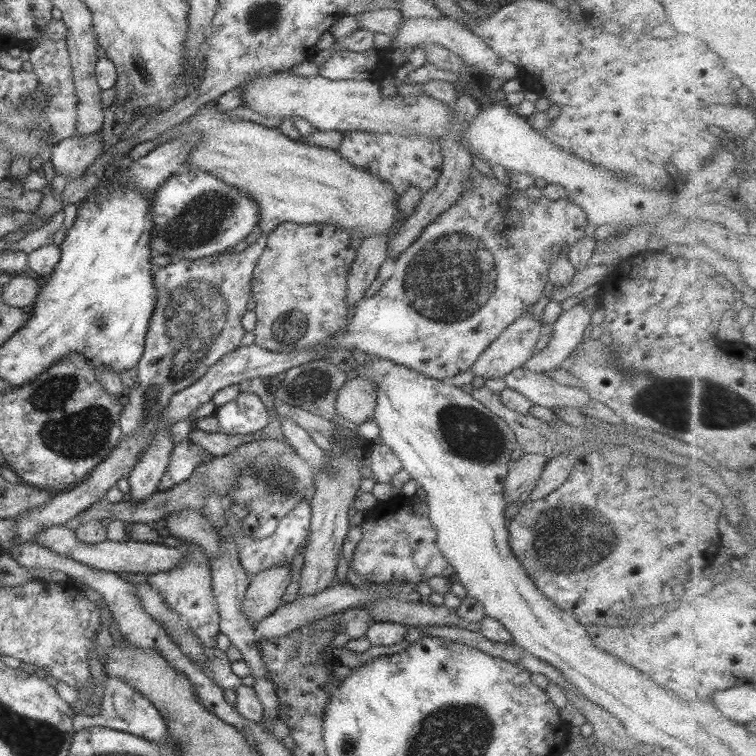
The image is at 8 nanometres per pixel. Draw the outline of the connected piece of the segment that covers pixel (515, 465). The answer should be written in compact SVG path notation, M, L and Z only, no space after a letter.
M523 451L521 458L510 461L503 482L503 500L506 507L507 503L524 503L528 500L547 459L544 455Z

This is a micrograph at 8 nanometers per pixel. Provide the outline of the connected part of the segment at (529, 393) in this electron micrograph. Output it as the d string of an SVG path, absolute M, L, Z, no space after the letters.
M523 368L509 372L502 377L507 388L513 389L530 400L532 404L539 404L545 408L557 406L569 406L583 412L589 404L587 393L578 386L561 386L553 382L549 376L541 373L533 373Z

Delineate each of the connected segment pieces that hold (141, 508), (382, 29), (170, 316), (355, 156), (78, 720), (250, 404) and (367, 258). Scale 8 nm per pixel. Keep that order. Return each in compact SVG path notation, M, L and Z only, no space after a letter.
M284 437L279 439L254 439L251 442L243 443L235 447L231 453L215 457L215 459L209 461L209 463L197 465L192 470L191 476L183 482L161 492L156 490L152 496L149 496L141 502L129 502L127 499L115 504L111 504L105 500L97 501L91 504L87 510L79 513L72 520L69 520L64 526L67 526L67 528L75 528L81 525L81 523L91 520L100 521L102 518L110 518L110 520L117 519L125 521L126 523L142 522L150 524L152 521L158 521L161 520L161 518L165 518L165 516L171 514L171 512L177 512L184 509L191 511L195 510L201 513L204 510L205 498L208 496L207 494L209 494L209 492L217 492L216 496L220 497L225 502L229 500L227 499L227 492L229 492L229 488L231 488L231 484L233 484L233 476L235 476L237 468L241 468L243 464L249 464L249 460L253 460L253 458L259 456L259 454L267 454L273 456L273 458L277 458L283 456L283 454L293 455L295 452L287 445Z
M393 7L372 9L359 14L355 13L355 16L361 30L387 34L391 40L404 22L400 11Z
M261 234L238 254L178 259L151 274L156 304L149 316L144 350L135 367L137 387L128 391L119 413L122 436L131 436L143 422L155 420L171 395L197 382L209 366L241 346L241 317L251 298L252 271L265 246L266 236Z
M350 131L342 139L337 153L351 165L385 181L399 196L411 187L417 187L421 194L433 188L443 162L437 140L419 136L409 137L401 132Z
M109 676L104 683L104 692L101 700L100 712L95 716L77 714L73 716L73 732L79 732L85 728L101 726L118 732L125 732L129 735L140 737L151 743L163 743L168 730L165 727L159 712L150 704L148 699L133 690L125 680L119 680L115 676Z
M241 391L231 402L216 407L213 415L217 418L219 433L227 436L258 432L268 422L266 406L259 397Z
M385 235L363 237L346 279L345 303L348 310L363 299L365 291L375 280L379 267L388 257L386 242Z

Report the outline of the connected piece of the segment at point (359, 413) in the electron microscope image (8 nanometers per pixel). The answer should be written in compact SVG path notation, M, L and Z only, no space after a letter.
M354 377L345 381L335 400L339 417L357 426L372 418L373 381L369 377Z

